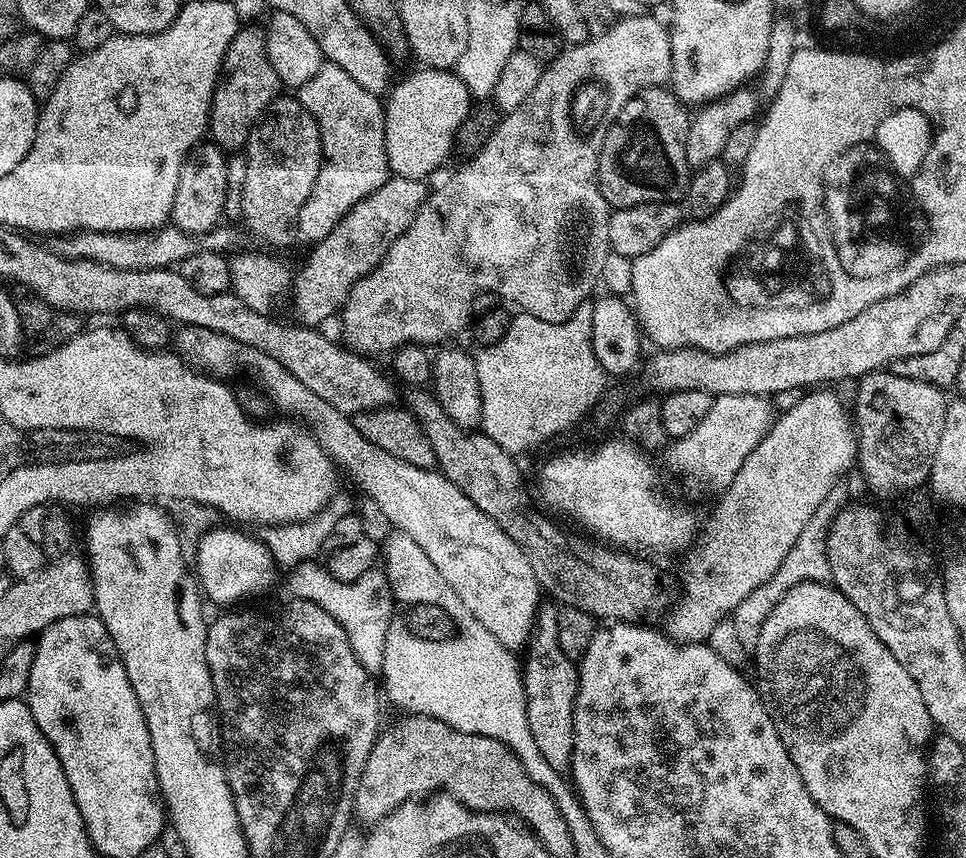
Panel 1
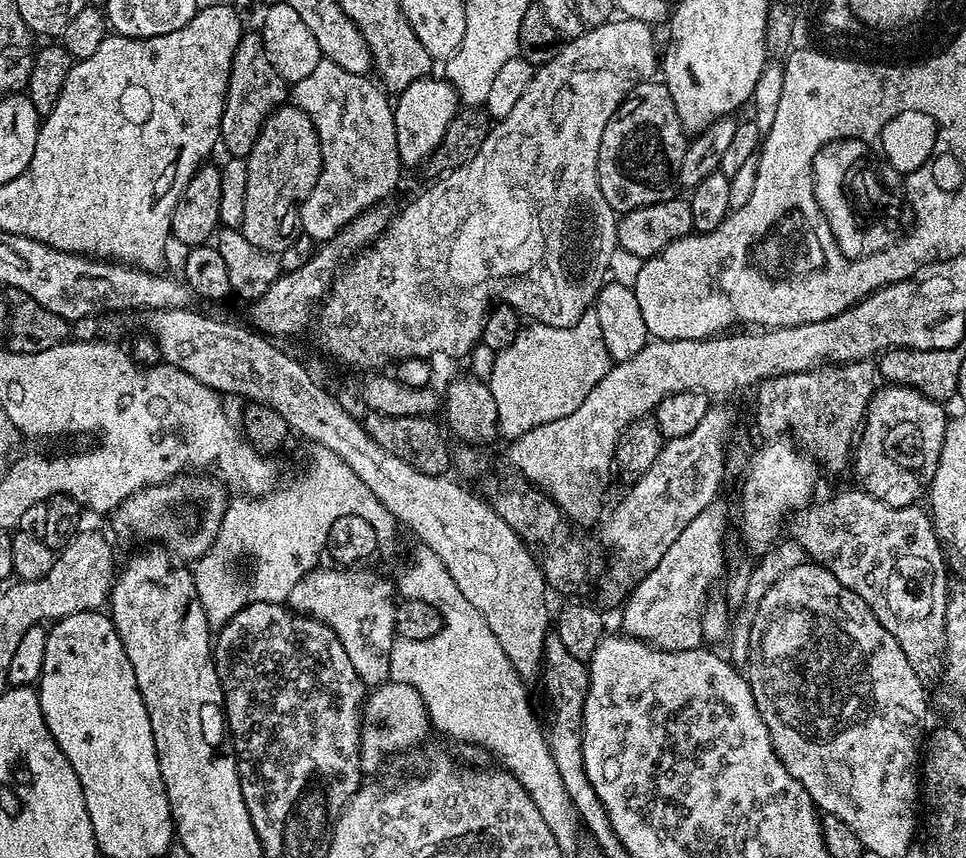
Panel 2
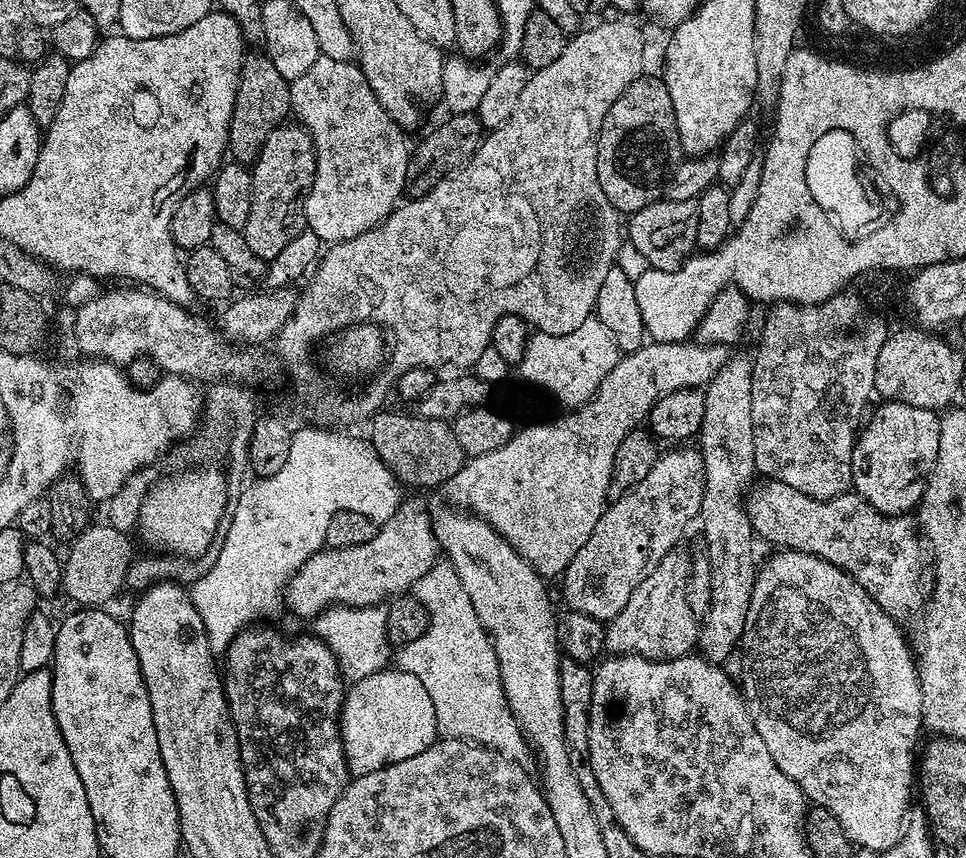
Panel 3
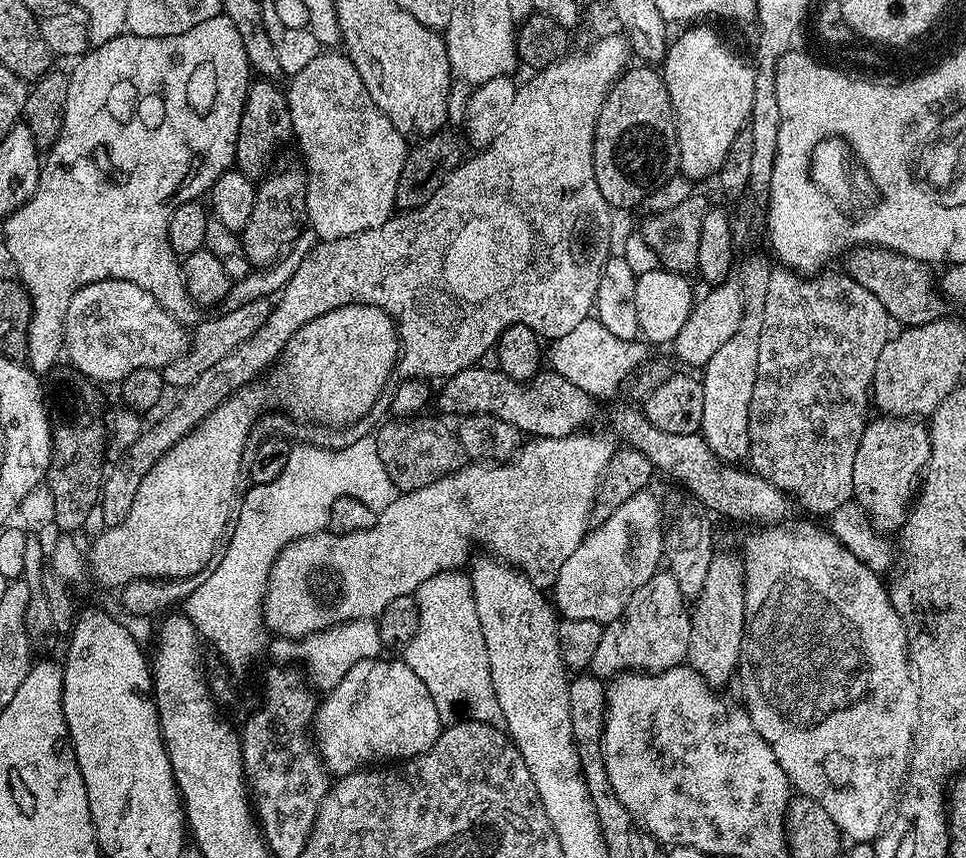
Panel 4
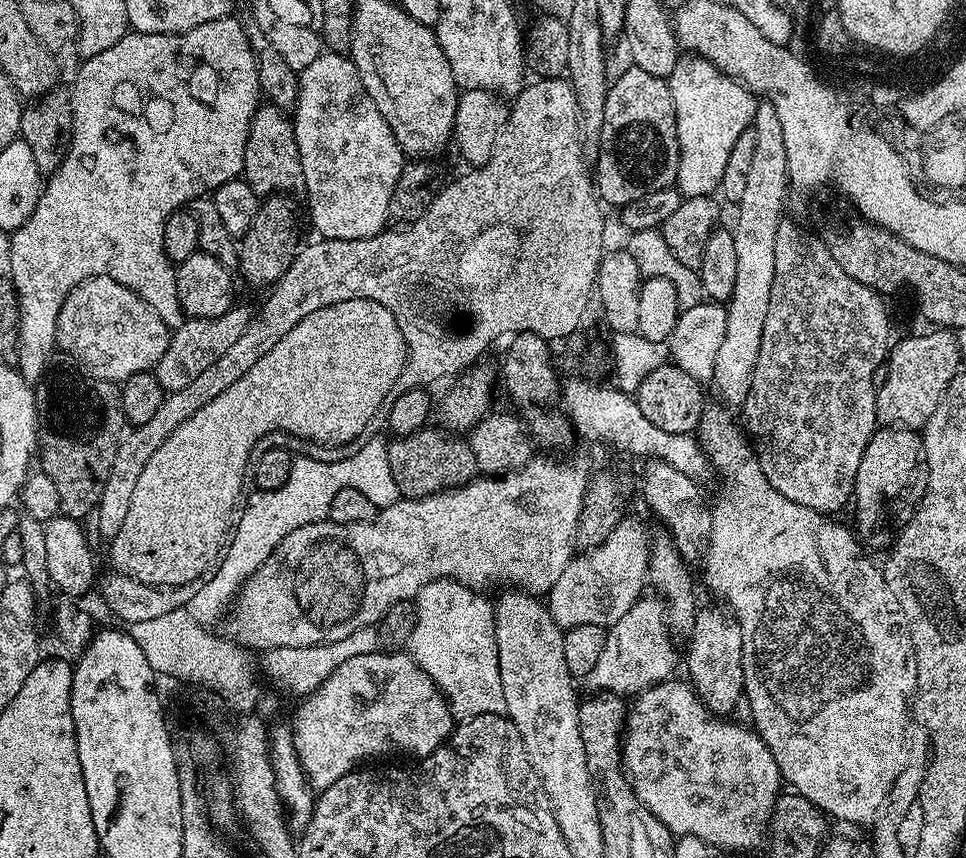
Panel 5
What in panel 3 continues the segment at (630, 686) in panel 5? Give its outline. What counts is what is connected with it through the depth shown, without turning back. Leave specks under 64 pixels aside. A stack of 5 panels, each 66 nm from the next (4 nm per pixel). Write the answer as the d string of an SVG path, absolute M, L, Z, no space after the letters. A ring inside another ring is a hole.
M673 550L658 562L654 574L630 594L630 602L604 629L604 646L612 654L631 654L647 660L673 660L689 655L700 639L700 624L690 610L688 573L692 570L689 553Z

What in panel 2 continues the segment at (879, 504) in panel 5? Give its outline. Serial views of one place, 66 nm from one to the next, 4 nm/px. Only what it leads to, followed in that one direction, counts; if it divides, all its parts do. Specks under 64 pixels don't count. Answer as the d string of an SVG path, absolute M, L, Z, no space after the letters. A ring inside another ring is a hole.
M903 384L877 387L854 444L854 472L856 468L859 487L878 498L878 502L886 502L886 506L901 508L917 503L921 499L919 496L923 492L925 495L931 485L938 458L942 454L942 442L946 438L946 426L950 419L949 413L944 413L944 408L941 401L923 396L917 388L905 388Z

